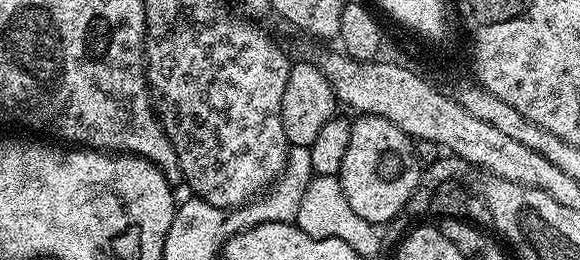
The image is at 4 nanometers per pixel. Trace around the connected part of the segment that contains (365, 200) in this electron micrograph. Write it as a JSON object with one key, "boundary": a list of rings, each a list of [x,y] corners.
{"boundary":[[[360,115],[352,123],[349,150],[345,150],[345,162],[341,166],[338,179],[354,213],[371,224],[382,226],[386,220],[393,219],[410,202],[411,195],[420,187],[421,165],[419,166],[419,160],[415,157],[414,146],[416,147],[412,137],[407,136],[397,126],[393,126],[393,122],[380,116]]]}

